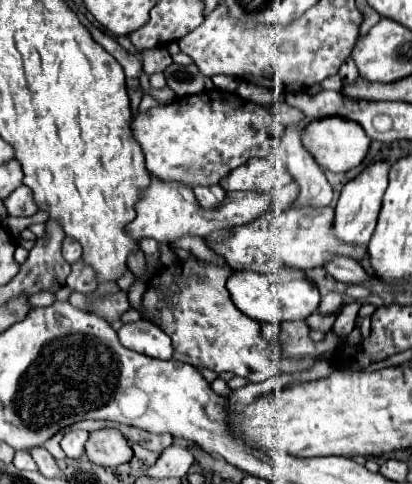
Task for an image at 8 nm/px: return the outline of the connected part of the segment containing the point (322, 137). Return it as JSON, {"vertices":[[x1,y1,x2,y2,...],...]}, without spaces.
{"vertices":[[323,117,323,119,311,121,303,129,303,145,315,155,315,161,323,169,333,171,333,173,345,173,357,167,365,159,371,139,367,139,367,133,355,121,349,121,343,117]]}

